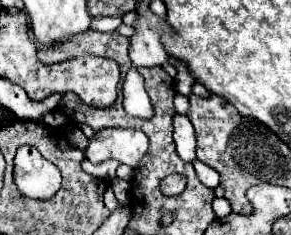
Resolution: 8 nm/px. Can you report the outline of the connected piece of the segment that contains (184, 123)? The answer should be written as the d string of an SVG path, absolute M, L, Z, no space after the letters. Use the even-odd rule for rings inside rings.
M175 115L175 133L173 133L173 139L175 139L175 145L177 145L177 155L187 161L187 163L193 163L197 157L195 157L195 135L193 135L193 127L191 127L191 121L183 115Z

